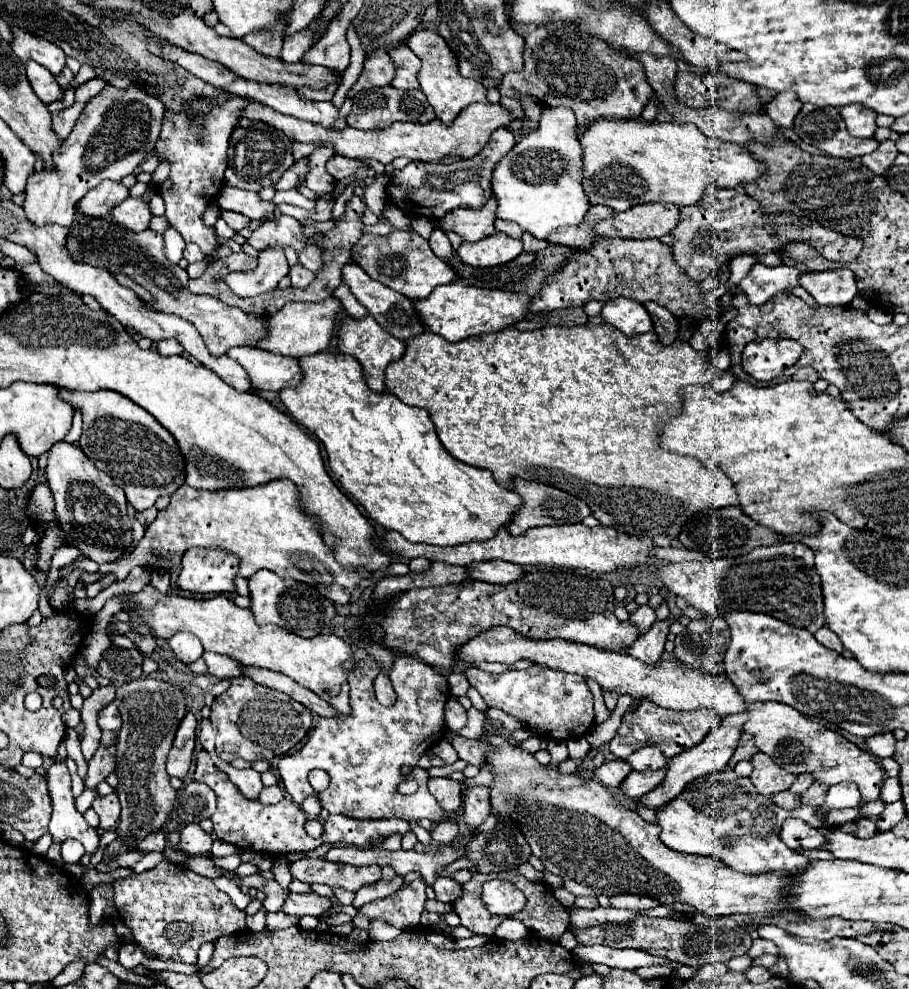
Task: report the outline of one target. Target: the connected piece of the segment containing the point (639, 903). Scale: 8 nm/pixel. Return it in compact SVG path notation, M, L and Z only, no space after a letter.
M619 894L619 896L611 896L611 906L615 908L627 908L627 910L651 910L655 906L659 906L659 902L655 898L647 898L647 896L633 896L633 894Z

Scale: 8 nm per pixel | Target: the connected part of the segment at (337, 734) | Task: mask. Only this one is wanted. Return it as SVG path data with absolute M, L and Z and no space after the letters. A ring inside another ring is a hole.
M365 658L359 664L361 666L349 674L353 712L349 716L341 716L341 720L319 718L319 724L313 726L307 742L281 758L279 772L287 796L295 804L303 804L311 798L313 788L307 774L321 768L331 774L331 784L319 792L317 798L321 808L329 814L341 814L355 820L447 820L447 812L441 810L439 802L427 790L429 770L417 766L421 754L439 742L445 732L443 706L449 696L447 678L417 658L397 658L389 672L397 700L393 706L385 708L377 702L373 692L373 680L381 672L381 666L373 658ZM403 766L409 766L409 774L403 772ZM409 776L417 782L418 790L410 796L403 796L397 792L397 786Z

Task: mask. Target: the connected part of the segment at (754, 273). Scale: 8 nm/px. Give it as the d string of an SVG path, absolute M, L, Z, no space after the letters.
M755 264L751 272L741 280L741 292L747 294L749 302L765 304L769 298L789 292L791 286L799 284L801 272L797 268L781 266L765 266Z

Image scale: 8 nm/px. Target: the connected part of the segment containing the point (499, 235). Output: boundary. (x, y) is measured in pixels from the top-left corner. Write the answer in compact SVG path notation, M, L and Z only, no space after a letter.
M495 232L493 236L477 242L463 242L457 248L459 260L477 268L501 266L517 258L521 252L523 252L521 240L515 240L503 232Z

